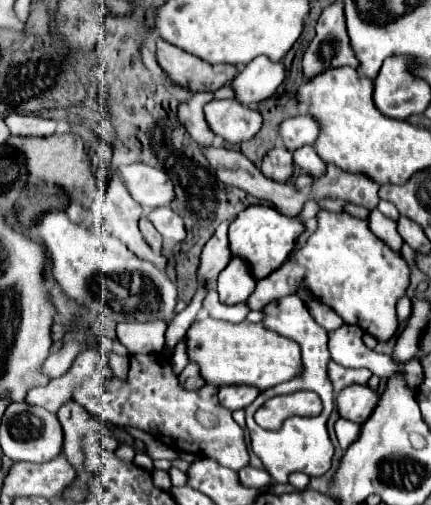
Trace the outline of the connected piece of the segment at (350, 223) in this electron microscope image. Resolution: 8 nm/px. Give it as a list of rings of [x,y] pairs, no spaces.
[[[318,209],[316,219],[318,219],[318,229],[308,237],[304,247],[266,279],[260,279],[256,283],[254,293],[246,301],[248,307],[252,311],[258,311],[260,307],[264,307],[264,303],[295,294],[298,283],[304,283],[314,293],[316,299],[332,307],[346,323],[362,327],[366,333],[374,335],[378,341],[388,341],[398,331],[396,303],[400,297],[406,295],[406,289],[410,285],[410,265],[406,263],[400,251],[390,249],[382,239],[378,239],[370,231],[366,219],[358,219],[348,213],[330,213],[326,209]]]

